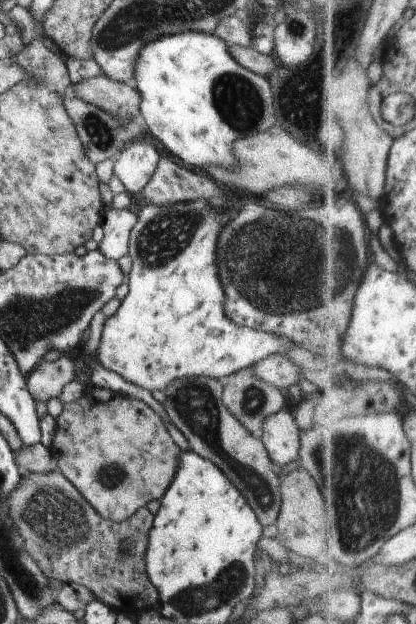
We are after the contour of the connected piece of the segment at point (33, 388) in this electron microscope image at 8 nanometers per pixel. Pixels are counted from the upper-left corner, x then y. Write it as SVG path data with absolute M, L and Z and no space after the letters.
M63 354L52 362L42 360L25 379L28 394L33 400L48 402L58 397L62 388L75 379L74 371L74 364Z

